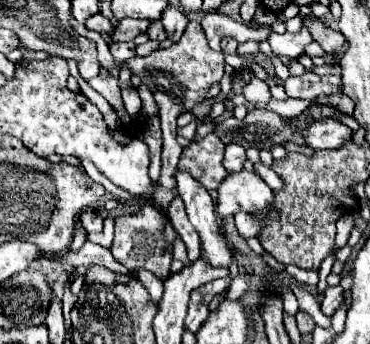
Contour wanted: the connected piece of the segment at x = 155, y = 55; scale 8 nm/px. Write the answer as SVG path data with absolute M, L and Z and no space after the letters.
M72 20L72 26L76 28L78 34L90 38L96 42L98 46L98 56L100 56L100 64L106 68L106 70L112 70L114 66L128 66L132 70L134 76L138 76L142 80L142 84L146 84L150 88L150 92L154 94L154 100L160 108L160 122L162 122L162 138L164 138L164 148L162 148L162 174L160 174L160 188L156 190L154 198L152 198L152 204L156 204L156 208L160 210L166 210L170 200L176 196L176 178L174 178L174 172L176 172L176 164L178 164L178 156L182 152L182 146L176 142L176 116L186 112L186 110L194 110L196 104L200 104L210 88L214 84L218 84L224 76L224 56L222 52L214 52L208 42L206 42L206 36L204 36L204 30L200 26L200 22L192 20L188 24L188 28L184 30L184 36L172 44L170 48L160 48L160 50L154 50L152 54L148 56L134 56L132 60L126 60L126 62L118 62L114 60L114 56L110 54L104 38L98 34L98 32L92 32L86 30L86 26L78 24L76 20Z

